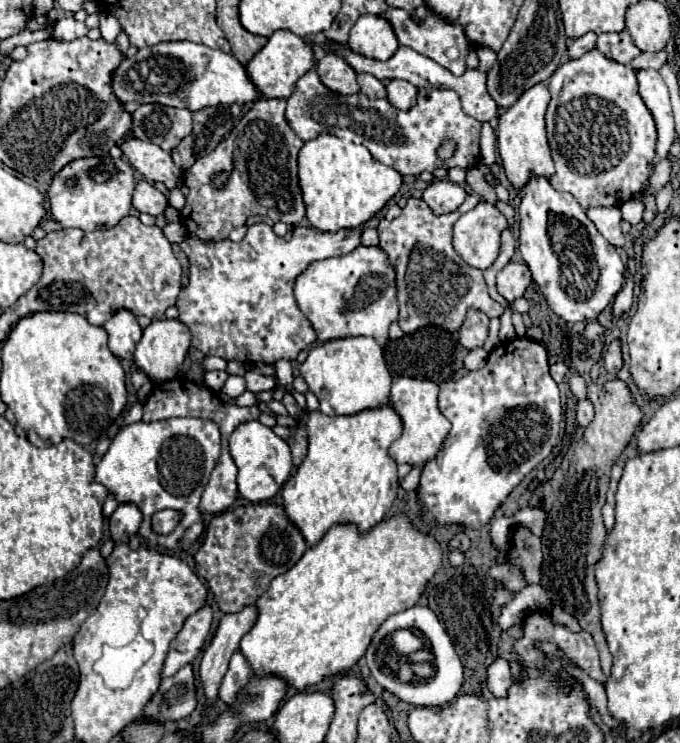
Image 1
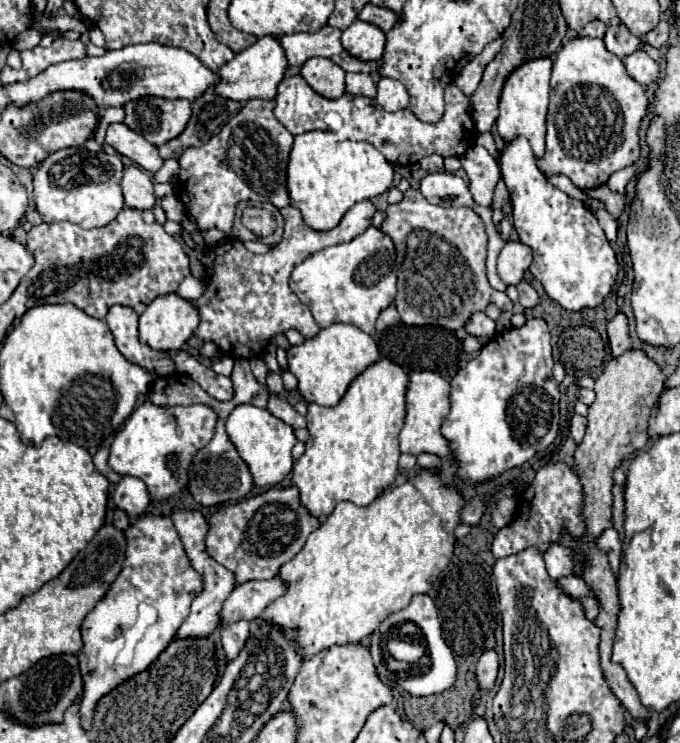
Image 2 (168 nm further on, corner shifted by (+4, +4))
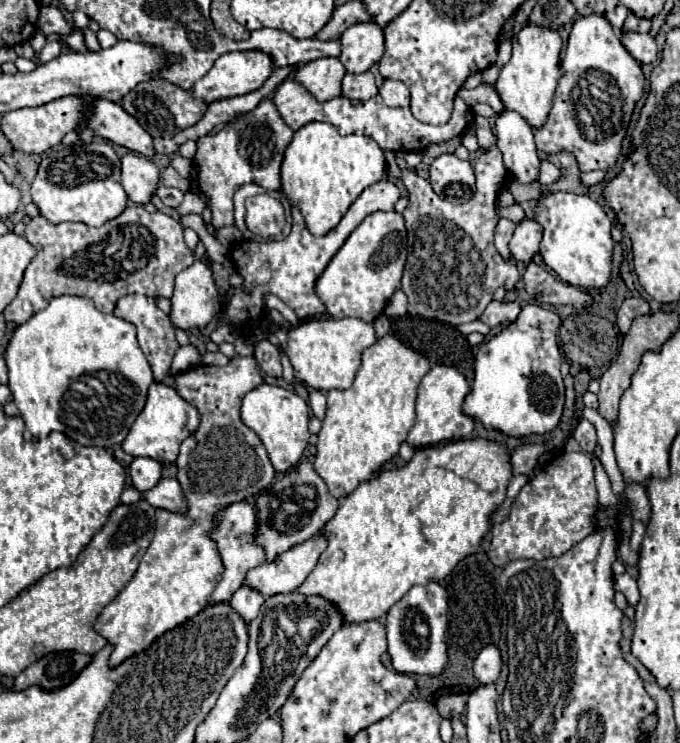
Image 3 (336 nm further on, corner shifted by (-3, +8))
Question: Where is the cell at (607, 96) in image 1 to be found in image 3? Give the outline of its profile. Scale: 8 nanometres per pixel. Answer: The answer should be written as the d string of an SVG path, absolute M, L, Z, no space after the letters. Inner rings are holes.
M585 16L575 20L569 44L565 50L565 58L561 62L561 80L555 92L555 102L549 112L549 120L541 130L535 130L535 144L545 154L557 154L557 152L571 152L577 158L581 172L591 170L609 170L615 166L615 162L621 156L623 140L635 110L635 104L641 100L645 92L645 76L641 72L641 66L637 60L623 48L621 36L611 28L611 24L603 16Z

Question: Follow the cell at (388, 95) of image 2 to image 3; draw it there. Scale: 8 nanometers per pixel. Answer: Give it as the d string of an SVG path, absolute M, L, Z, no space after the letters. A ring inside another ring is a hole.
M385 80L383 86L379 88L379 96L385 100L387 106L397 108L397 106L409 106L409 92L407 86L399 80Z

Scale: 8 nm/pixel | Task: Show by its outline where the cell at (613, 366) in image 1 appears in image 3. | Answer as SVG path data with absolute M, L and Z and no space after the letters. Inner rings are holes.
M627 298L617 312L617 326L621 334L629 332L635 318L647 316L647 314L649 314L649 304L643 298Z

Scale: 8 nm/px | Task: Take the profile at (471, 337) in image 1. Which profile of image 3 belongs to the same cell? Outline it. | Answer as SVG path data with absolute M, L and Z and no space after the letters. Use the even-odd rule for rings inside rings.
M491 302L487 308L485 308L485 312L479 316L479 320L481 322L485 322L487 326L499 326L501 322L505 322L505 320L517 320L521 312L521 305L519 302L511 302L511 304L505 304L505 302Z

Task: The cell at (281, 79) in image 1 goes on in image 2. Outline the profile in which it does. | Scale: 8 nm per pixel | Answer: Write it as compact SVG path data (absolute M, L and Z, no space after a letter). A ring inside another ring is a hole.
M264 36L256 44L234 54L234 58L230 62L220 66L218 82L214 84L214 92L224 98L236 100L236 102L248 102L252 98L272 100L276 96L276 88L282 80L286 66L288 66L286 56L284 56L284 50L280 48L278 40L274 36Z

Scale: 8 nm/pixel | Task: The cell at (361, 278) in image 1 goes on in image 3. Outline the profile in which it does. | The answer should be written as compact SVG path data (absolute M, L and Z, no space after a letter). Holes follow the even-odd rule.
M375 212L367 216L345 240L339 252L315 282L315 292L323 300L331 318L361 318L373 322L383 312L389 298L401 286L401 274L407 258L407 232L403 216L397 212Z

